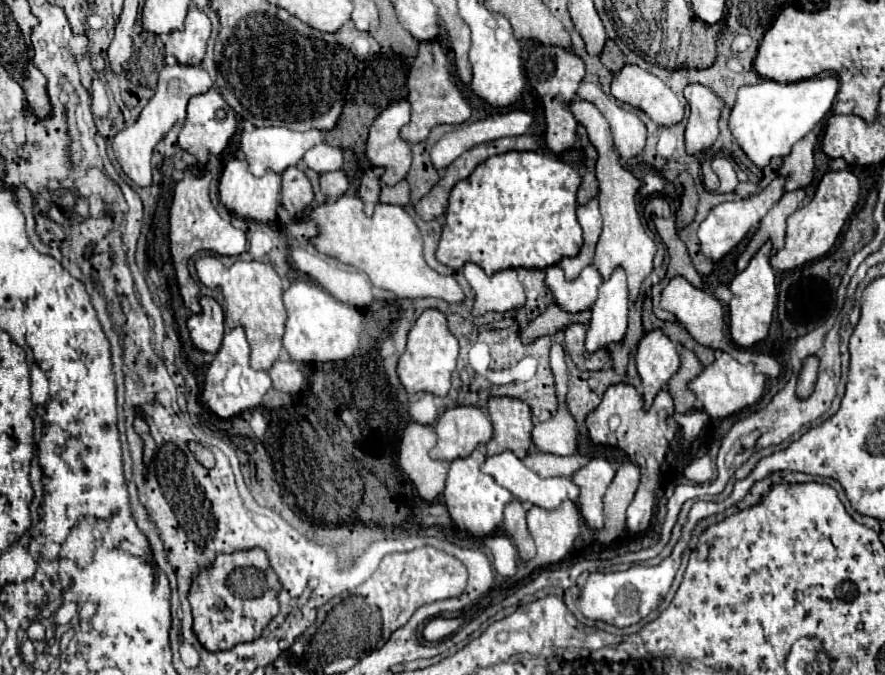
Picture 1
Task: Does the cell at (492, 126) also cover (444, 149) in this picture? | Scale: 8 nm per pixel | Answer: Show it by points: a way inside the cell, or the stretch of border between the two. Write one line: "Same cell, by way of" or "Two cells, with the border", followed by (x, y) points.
Same cell, by way of (468, 136)

